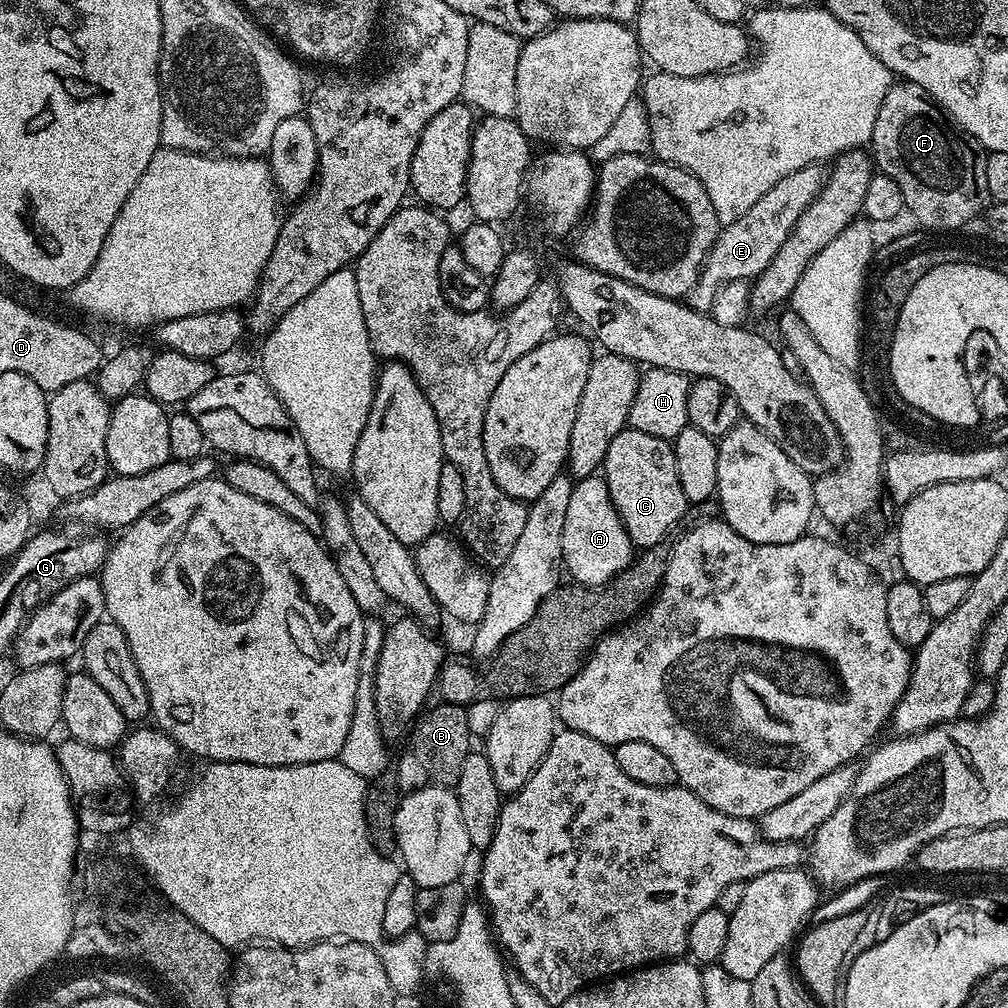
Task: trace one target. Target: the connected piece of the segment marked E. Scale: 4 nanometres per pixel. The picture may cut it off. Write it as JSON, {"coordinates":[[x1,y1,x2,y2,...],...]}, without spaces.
{"coordinates":[[819,163,807,164,802,166,802,170,794,170,794,174,786,174,786,178,778,178,776,185,770,186,770,190,766,190,766,194,762,194,762,198,758,198,758,202,754,202,754,206,750,206,750,210,741,212,739,216,734,218,734,222,721,227,714,246,709,250,708,257,704,259,704,267,700,269,698,282,686,297,687,307,692,308,695,312,711,313,715,296,723,291,728,283,735,280,752,282,763,274,778,250,781,249,782,244,790,238,791,231,794,230,795,224,802,217,803,212,811,206,816,196,823,191,826,172,825,169,823,172,820,168,823,167]]}

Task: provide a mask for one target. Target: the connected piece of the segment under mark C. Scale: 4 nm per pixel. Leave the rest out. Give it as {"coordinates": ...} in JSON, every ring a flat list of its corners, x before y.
{"coordinates":[[625,427,623,432,620,432,614,438,614,442,610,442,610,446,606,450,606,458,604,459,602,465,602,475,604,481,608,484,608,489,610,490,610,498,614,502,614,506,618,510,618,514,622,518,622,522,626,526,628,531,628,537,632,540,633,545,637,549,643,550,655,546,656,544,665,543,669,538,668,531,679,522,684,516,684,511,690,508,686,494,682,490,682,482,678,482,678,466,676,465,676,449,673,447,669,441,658,438,654,434,642,434,642,430,634,430,630,427]]}

